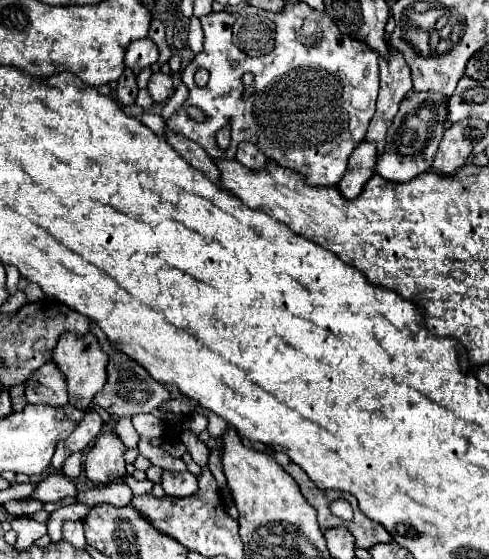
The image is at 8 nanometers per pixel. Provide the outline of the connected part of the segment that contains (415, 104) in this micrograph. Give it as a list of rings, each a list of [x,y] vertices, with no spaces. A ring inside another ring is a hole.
[[[419,92],[409,94],[387,130],[387,146],[385,152],[377,158],[375,174],[391,180],[391,182],[409,182],[421,172],[427,172],[431,168],[433,156],[437,152],[437,146],[443,138],[447,124],[447,98],[437,92]]]

